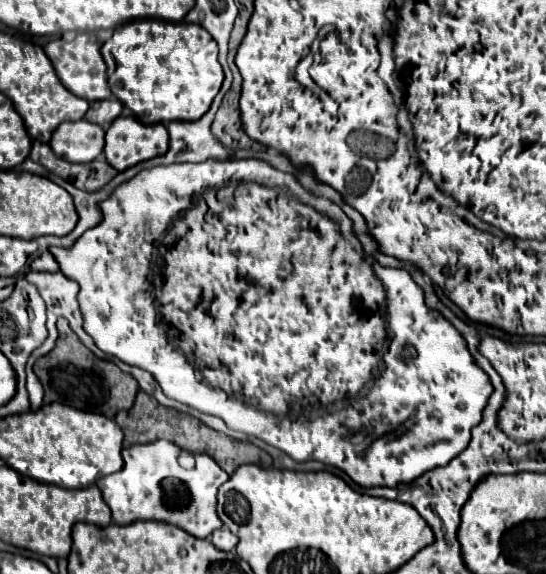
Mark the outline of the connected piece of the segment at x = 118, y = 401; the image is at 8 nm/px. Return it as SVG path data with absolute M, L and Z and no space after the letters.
M59 318L57 328L59 338L55 348L51 350L51 354L45 354L43 358L39 358L39 362L35 362L35 374L45 388L45 402L71 404L81 410L105 414L107 418L115 418L115 412L131 408L139 392L137 382L129 374L121 372L113 362L93 356L79 342L65 318Z

